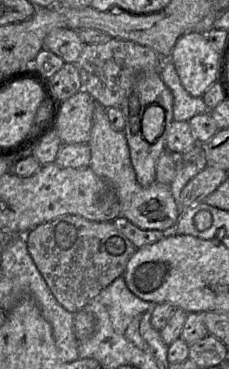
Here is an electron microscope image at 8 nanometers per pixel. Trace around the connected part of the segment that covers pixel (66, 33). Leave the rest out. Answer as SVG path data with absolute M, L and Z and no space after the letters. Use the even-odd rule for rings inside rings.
M55 28L44 38L44 49L47 49L64 60L65 63L76 63L84 45L77 31L69 28Z

